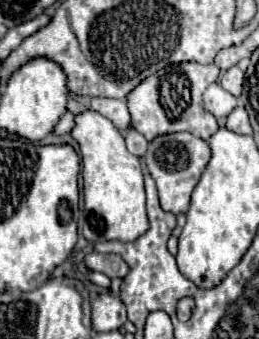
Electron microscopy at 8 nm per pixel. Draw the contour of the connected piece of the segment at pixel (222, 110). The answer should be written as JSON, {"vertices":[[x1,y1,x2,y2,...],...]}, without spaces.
{"vertices":[[211,83,205,93,203,93,203,101,205,101,205,109,209,113,213,113,217,119,219,117,227,117,235,107,237,107,237,97,229,95,229,91,225,91,219,83]]}

